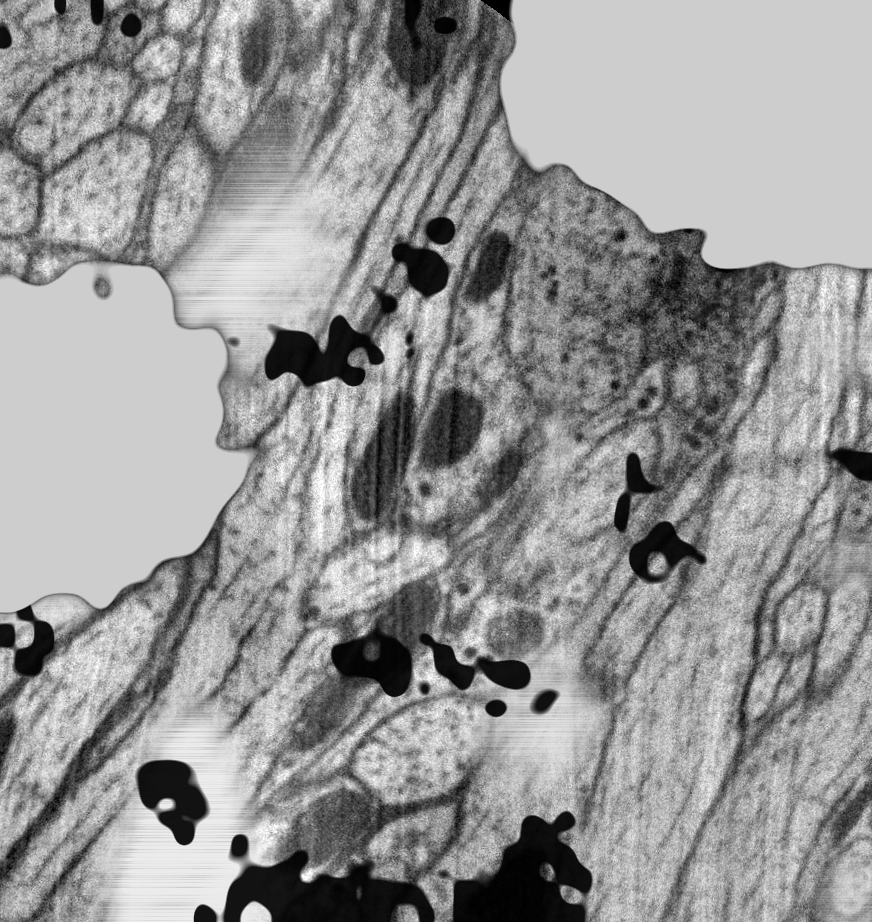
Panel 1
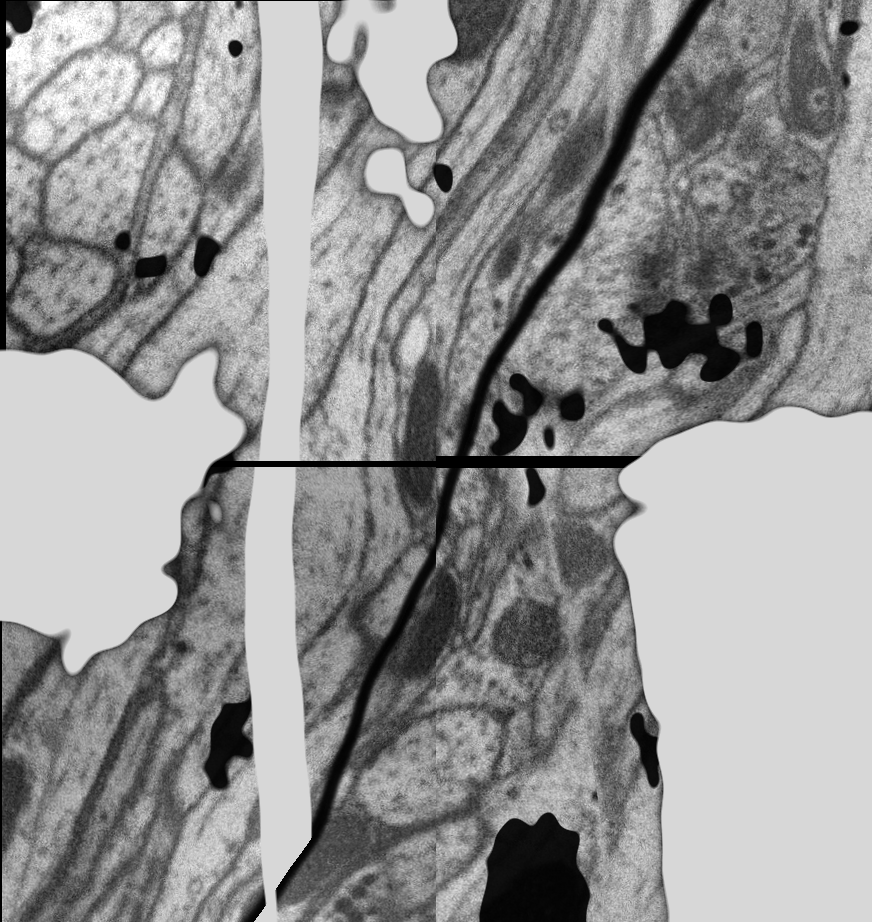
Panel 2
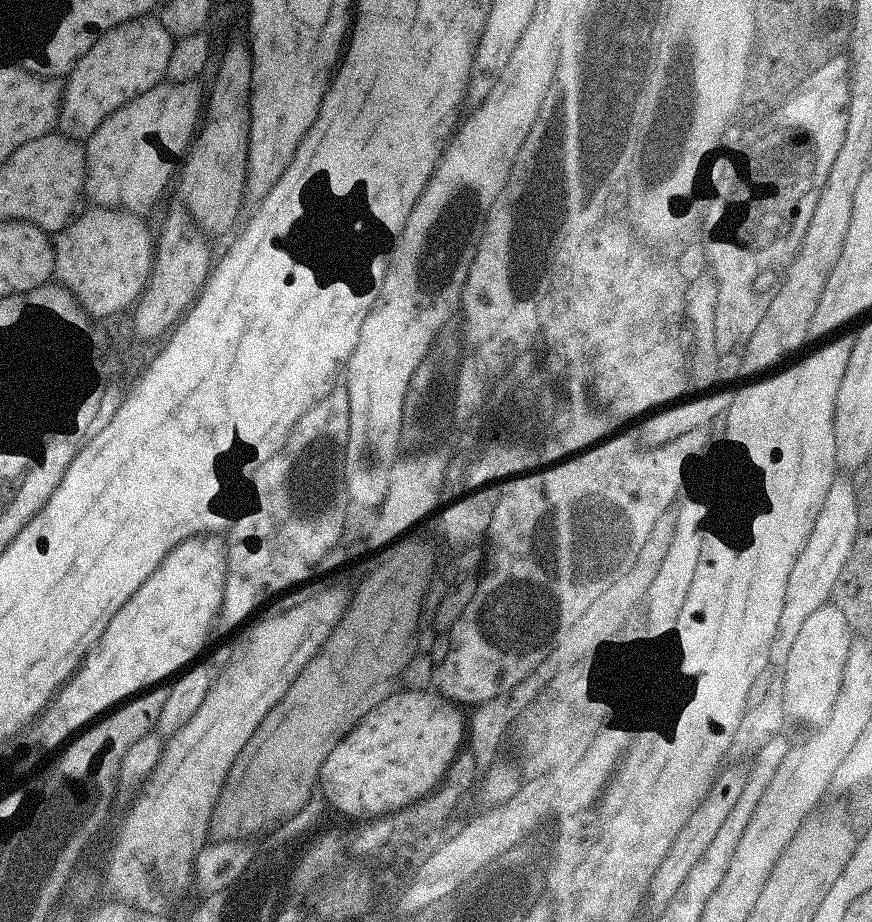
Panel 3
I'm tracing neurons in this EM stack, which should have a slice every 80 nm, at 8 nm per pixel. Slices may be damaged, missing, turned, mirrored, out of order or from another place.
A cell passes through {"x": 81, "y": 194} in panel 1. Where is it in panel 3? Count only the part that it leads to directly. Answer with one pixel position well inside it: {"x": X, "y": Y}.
{"x": 132, "y": 154}

